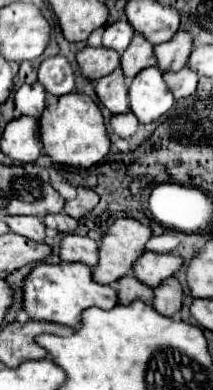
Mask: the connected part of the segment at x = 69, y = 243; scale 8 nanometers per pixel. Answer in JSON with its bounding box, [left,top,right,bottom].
[60,235,98,267]

